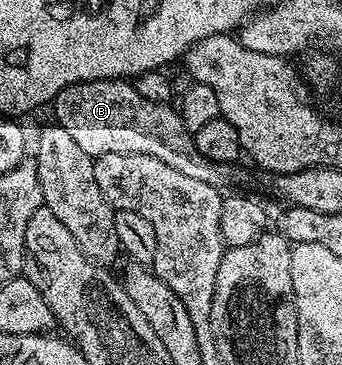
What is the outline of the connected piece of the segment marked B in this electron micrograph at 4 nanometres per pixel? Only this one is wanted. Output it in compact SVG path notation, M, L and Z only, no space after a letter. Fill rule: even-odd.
M116 78L69 86L61 90L52 103L53 121L62 126L64 132L69 132L72 140L76 140L76 144L93 159L108 152L156 156L156 160L164 160L168 168L204 180L204 184L212 184L217 190L226 192L234 188L229 186L241 180L241 165L208 160L208 156L196 148L193 133L184 124L181 113L172 107L164 102L146 100L134 84Z

